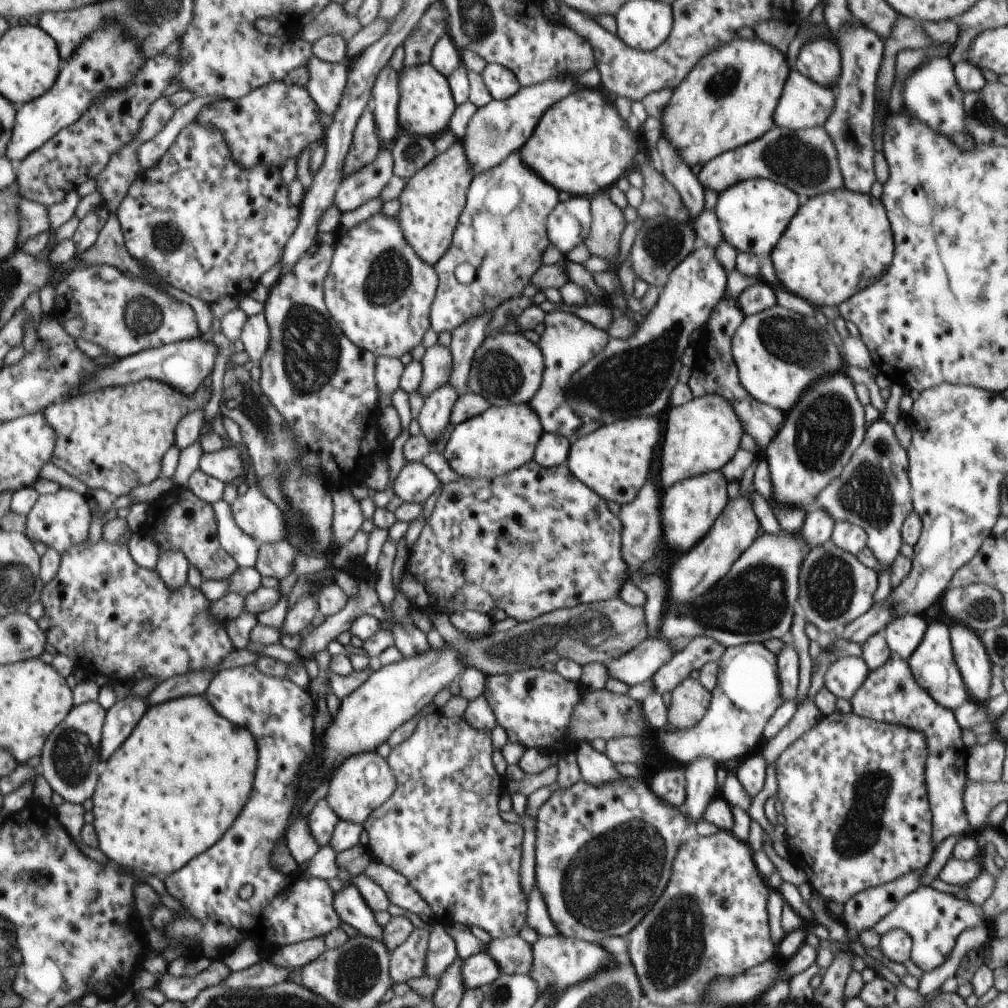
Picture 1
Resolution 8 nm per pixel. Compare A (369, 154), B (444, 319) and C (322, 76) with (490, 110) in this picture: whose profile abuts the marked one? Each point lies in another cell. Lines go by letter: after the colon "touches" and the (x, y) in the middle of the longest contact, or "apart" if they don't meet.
A: apart
B: touches (495, 166)
C: apart

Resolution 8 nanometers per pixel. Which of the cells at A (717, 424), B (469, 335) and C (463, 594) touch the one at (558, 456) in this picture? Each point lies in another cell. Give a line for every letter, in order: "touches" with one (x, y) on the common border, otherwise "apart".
A: apart
B: apart
C: touches (545, 466)

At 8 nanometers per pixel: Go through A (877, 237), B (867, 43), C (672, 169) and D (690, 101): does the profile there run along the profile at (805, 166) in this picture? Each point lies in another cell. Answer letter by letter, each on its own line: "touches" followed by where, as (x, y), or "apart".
A: touches (822, 192)
B: touches (837, 154)
C: touches (700, 183)
D: touches (741, 145)

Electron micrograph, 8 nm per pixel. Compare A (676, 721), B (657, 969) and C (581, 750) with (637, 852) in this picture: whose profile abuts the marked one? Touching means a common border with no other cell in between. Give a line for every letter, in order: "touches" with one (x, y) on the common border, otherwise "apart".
A: apart
B: touches (662, 890)
C: touches (600, 782)

